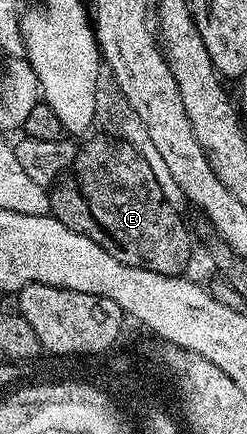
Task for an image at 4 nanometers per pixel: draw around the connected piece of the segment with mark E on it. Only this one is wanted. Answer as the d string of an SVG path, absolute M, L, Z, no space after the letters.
M119 136L114 138L95 138L92 142L82 143L81 149L75 158L74 166L79 169L79 182L83 182L83 194L87 194L87 202L91 202L91 214L95 214L95 218L99 218L99 222L103 222L103 226L107 226L107 230L111 230L111 234L115 234L115 238L119 238L119 242L111 242L111 255L117 260L121 260L127 266L136 266L137 268L145 268L149 272L157 272L158 274L182 275L183 270L187 266L187 261L191 258L191 234L187 231L187 226L183 223L183 218L177 211L171 207L172 199L161 188L161 184L157 184L157 176L153 176L152 170L145 160L142 159L141 152Z

